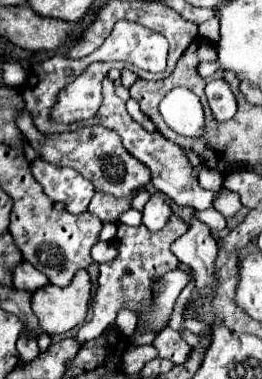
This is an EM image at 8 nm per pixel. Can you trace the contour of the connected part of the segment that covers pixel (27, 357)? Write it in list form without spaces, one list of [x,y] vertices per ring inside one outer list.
[[[23,334],[19,338],[19,344],[17,344],[17,352],[19,352],[19,358],[23,362],[31,362],[31,358],[35,358],[39,354],[39,346],[37,346],[37,340]]]

